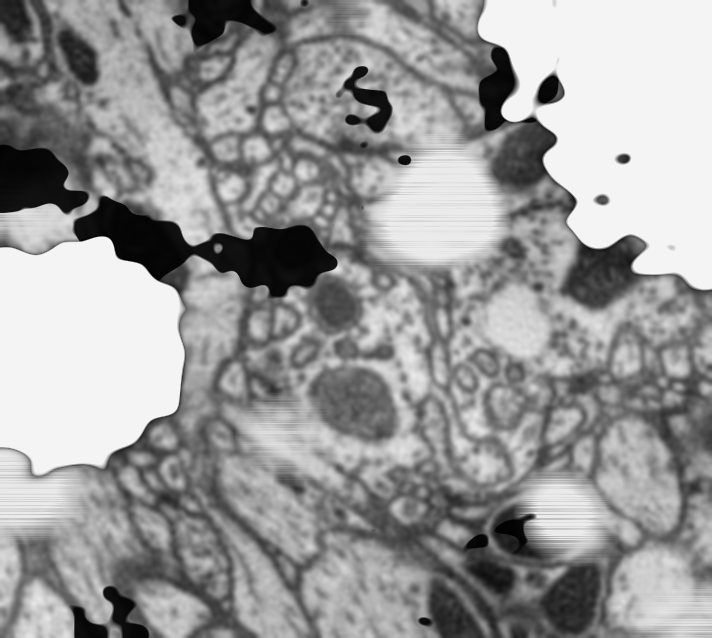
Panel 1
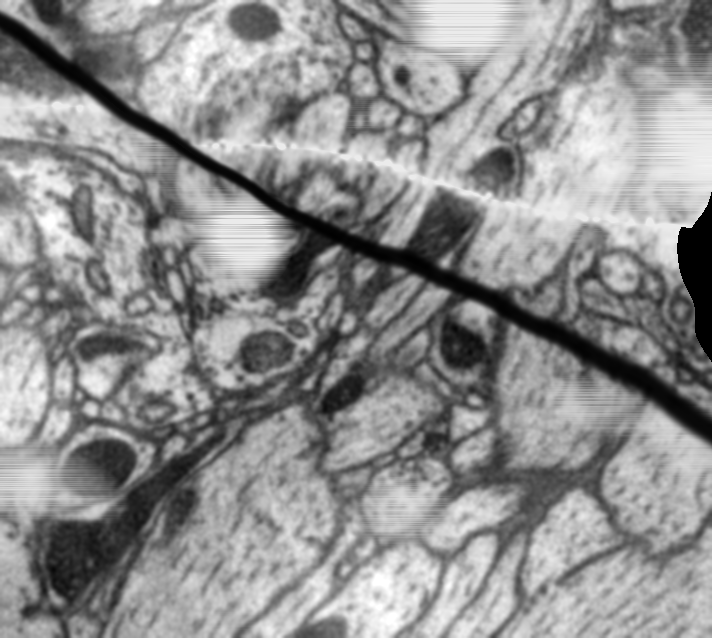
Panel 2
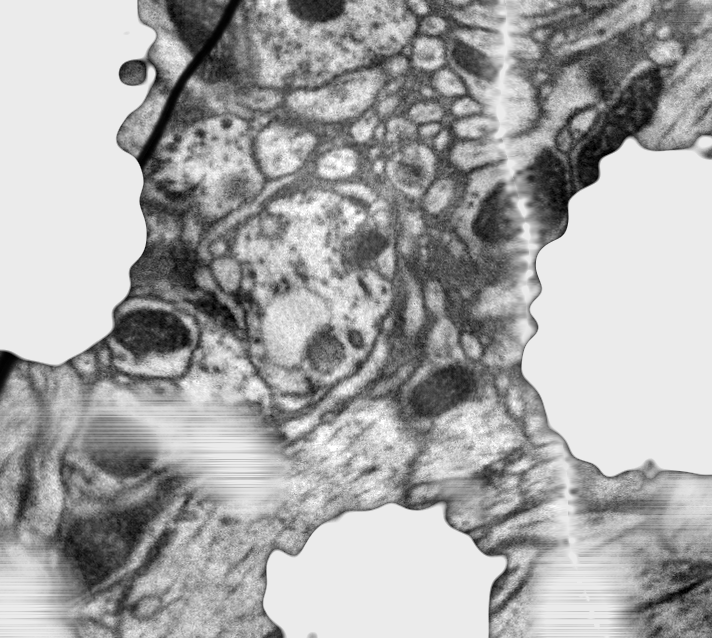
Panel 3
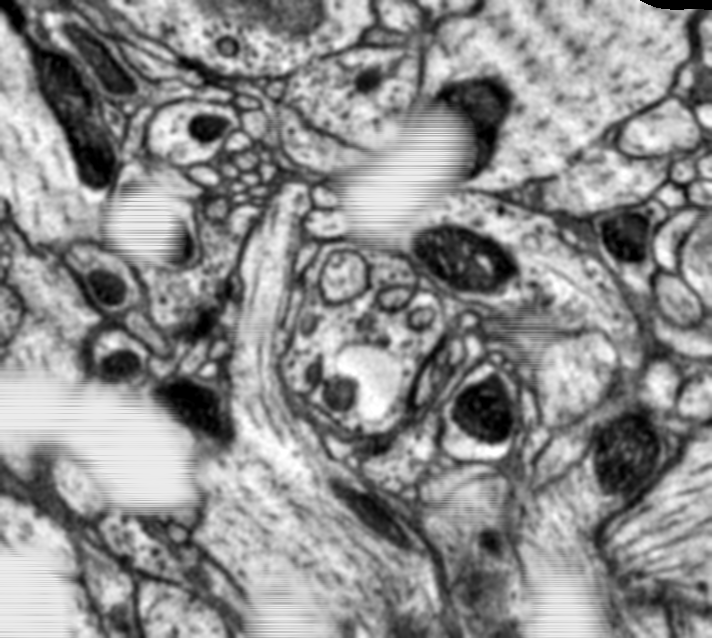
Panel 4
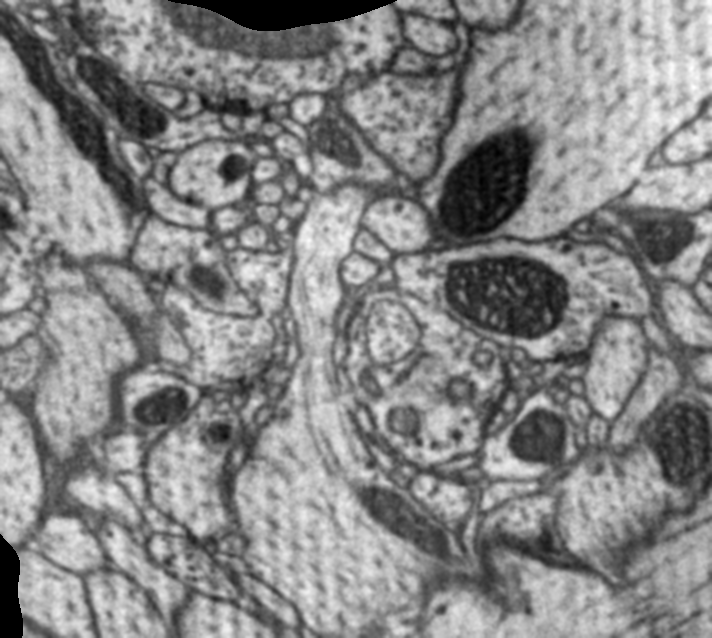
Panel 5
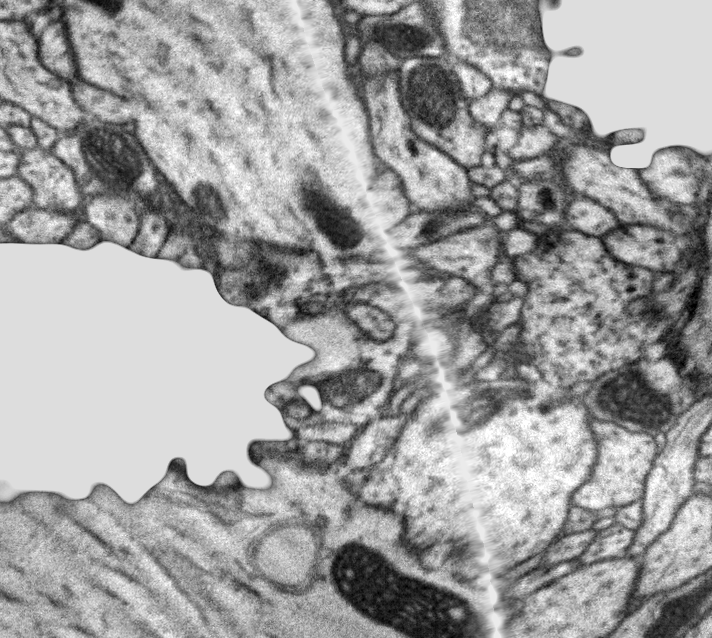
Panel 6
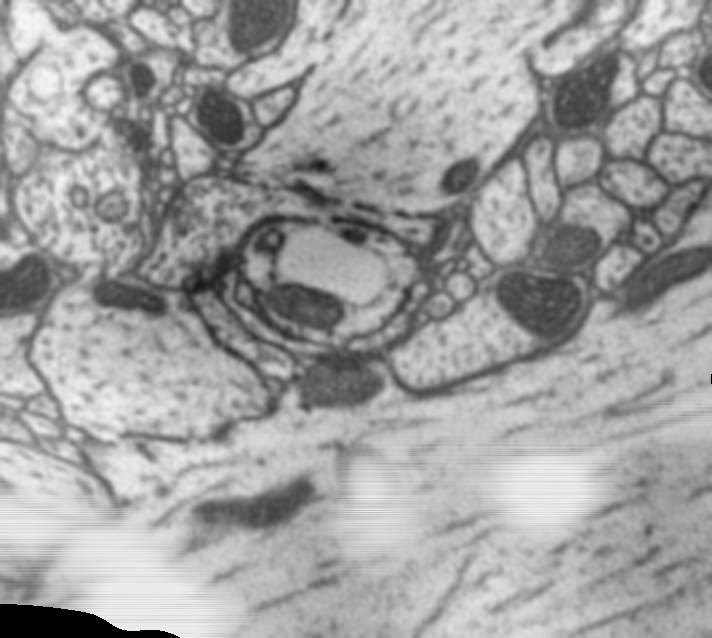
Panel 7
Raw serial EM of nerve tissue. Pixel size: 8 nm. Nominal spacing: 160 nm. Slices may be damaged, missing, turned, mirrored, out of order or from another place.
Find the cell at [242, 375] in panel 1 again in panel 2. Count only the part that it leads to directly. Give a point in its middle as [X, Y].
[388, 302]

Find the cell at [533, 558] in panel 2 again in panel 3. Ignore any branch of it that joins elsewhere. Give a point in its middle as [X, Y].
[629, 570]

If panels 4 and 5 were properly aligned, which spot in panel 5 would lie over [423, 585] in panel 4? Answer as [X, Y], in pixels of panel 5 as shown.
[491, 613]

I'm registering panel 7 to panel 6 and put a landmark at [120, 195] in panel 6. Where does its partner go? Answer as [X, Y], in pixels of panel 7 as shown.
[575, 157]

